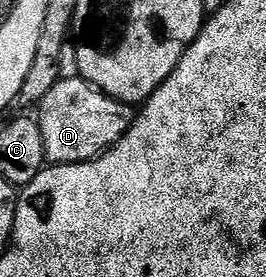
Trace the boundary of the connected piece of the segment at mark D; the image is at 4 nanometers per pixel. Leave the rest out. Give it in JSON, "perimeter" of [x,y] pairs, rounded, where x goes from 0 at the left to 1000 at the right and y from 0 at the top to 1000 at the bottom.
{"perimeter":[[[305,274],[233,285],[135,386],[135,437],[150,491],[165,498],[177,588],[252,599],[368,567],[387,542],[436,523],[466,477],[481,477],[508,408],[500,379],[387,339]]]}

